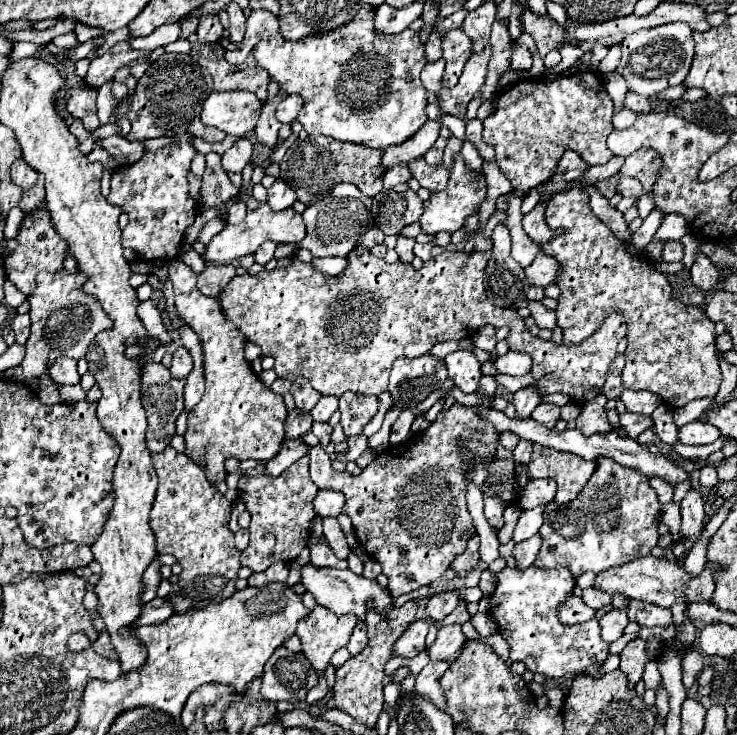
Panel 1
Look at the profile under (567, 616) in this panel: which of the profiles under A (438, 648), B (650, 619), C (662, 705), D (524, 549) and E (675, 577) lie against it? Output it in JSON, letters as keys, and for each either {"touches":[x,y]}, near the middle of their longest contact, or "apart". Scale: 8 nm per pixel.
{"A":"apart","B":"apart","C":"apart","D":"apart","E":"apart"}

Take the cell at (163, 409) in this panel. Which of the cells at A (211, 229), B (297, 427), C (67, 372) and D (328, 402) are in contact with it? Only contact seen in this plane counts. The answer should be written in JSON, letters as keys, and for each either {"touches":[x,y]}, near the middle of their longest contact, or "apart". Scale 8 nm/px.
{"A":"apart","B":"apart","C":"apart","D":"apart"}

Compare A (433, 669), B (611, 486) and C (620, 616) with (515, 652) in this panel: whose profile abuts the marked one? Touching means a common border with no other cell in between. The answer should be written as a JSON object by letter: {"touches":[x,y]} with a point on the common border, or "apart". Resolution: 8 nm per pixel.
{"A":"apart","B":{"touches":[556,568]},"C":{"touches":[600,633]}}

